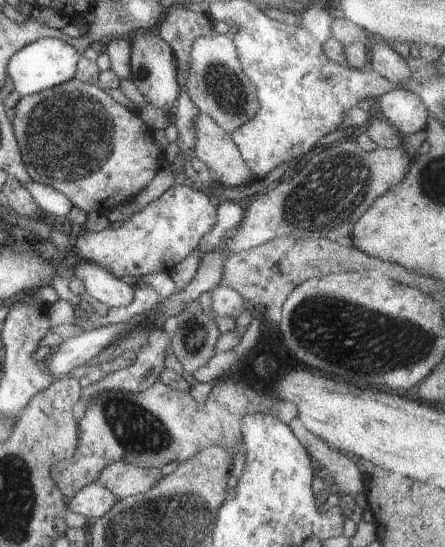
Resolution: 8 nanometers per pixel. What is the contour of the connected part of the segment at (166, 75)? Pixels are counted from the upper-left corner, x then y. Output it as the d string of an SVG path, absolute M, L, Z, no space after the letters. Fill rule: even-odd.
M146 31L138 35L133 41L130 51L131 79L134 80L147 104L162 109L166 114L172 113L179 99L179 79L177 79L177 64L173 49L167 41L163 41L158 35Z

